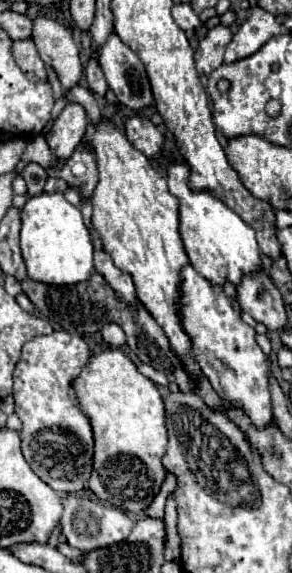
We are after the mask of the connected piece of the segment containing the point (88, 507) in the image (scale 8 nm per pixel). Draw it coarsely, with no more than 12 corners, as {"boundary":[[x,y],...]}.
{"boundary":[[87,496],[63,500],[61,530],[79,550],[123,542],[133,520]]}

